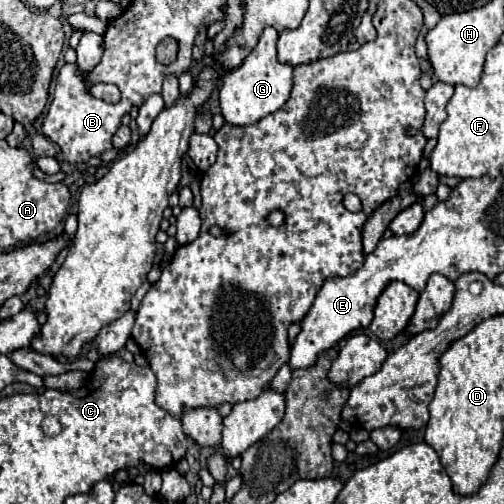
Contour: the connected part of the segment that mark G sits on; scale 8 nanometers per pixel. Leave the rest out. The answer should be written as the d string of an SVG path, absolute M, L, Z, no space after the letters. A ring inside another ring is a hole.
M264 28L258 44L248 52L240 66L232 68L220 88L220 108L228 124L248 126L260 122L264 116L280 110L292 92L292 66L278 62L276 58L278 32L274 28Z

